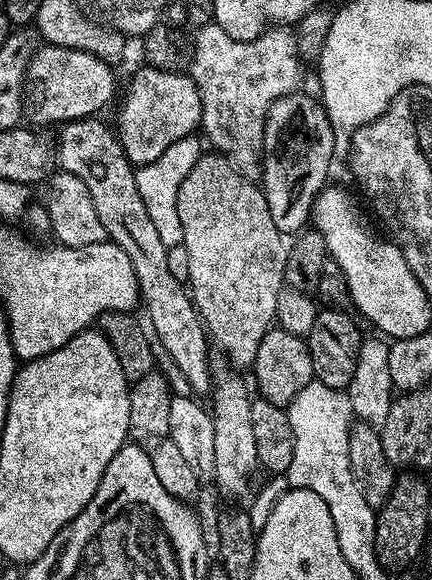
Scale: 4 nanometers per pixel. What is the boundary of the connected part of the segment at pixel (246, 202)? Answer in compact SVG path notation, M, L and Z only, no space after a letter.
M218 152L200 153L197 164L193 164L193 172L189 172L189 176L185 176L185 180L181 180L181 188L177 192L177 216L181 220L181 228L183 229L183 247L189 252L190 258L190 276L189 293L192 302L195 303L196 310L199 311L200 318L203 319L203 325L209 335L210 341L220 346L222 357L226 358L235 368L254 367L255 357L257 356L257 348L261 344L261 340L272 329L275 322L275 313L277 312L277 296L285 289L283 277L285 276L285 260L287 259L288 243L285 236L277 228L277 224L273 224L273 216L269 216L269 204L265 200L262 189L252 179L247 178L244 174L240 174L230 160L223 157Z

